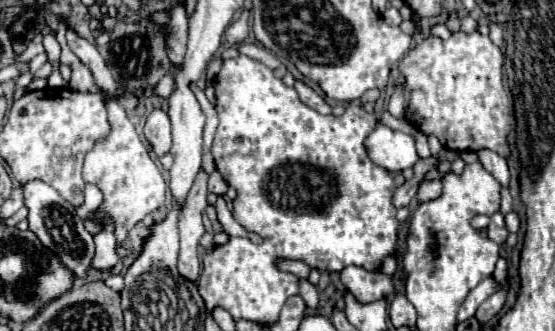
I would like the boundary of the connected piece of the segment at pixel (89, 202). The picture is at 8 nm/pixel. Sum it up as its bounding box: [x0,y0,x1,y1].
[76,184,103,219]

